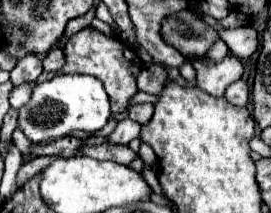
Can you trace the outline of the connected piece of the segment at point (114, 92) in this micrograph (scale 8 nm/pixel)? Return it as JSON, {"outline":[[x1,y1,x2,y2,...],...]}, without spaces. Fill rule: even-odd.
{"outline":[[86,27,66,43,66,65,56,73,42,73,36,81,50,81,54,75,66,75,66,73,94,75,104,83,104,89,106,89,110,103,112,103,112,113,118,115,126,109,128,99,138,91,136,77,138,77,140,69,142,69,142,61,130,45,126,45,120,39,110,39,104,33,100,33,98,29]]}

